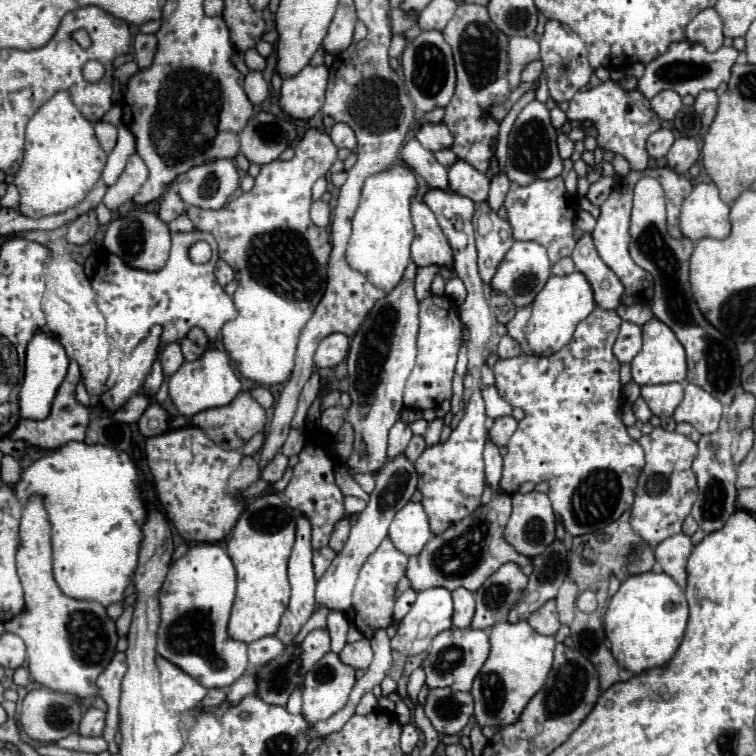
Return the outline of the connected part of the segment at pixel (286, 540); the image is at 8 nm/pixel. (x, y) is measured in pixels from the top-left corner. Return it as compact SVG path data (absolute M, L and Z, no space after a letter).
M263 494L249 500L237 520L227 540L227 552L237 570L237 596L229 618L229 636L233 640L251 644L277 632L291 592L287 562L295 542L295 522L297 512L279 494Z

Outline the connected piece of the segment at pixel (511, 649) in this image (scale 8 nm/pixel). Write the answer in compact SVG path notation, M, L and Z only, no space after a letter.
M519 620L515 624L511 622L499 622L495 624L491 630L489 630L489 642L491 642L491 652L489 652L489 658L487 662L483 664L481 672L477 674L475 682L473 682L473 698L475 698L475 718L483 730L483 734L487 738L491 738L499 726L505 726L505 724L513 724L519 714L523 712L523 708L527 706L527 702L541 690L541 686L545 684L547 680L547 674L551 670L551 664L553 664L553 650L555 650L555 638L553 636L543 636L543 634L537 634L529 624L527 620Z

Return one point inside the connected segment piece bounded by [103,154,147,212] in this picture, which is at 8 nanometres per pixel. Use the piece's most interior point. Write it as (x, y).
(135, 173)

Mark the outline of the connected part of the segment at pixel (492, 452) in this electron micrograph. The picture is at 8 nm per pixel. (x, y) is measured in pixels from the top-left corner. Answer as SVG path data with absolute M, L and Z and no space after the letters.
M487 436L487 442L485 442L485 476L487 476L487 484L493 486L497 492L501 492L499 488L499 478L501 478L501 466L503 466L503 460L501 460L501 454L499 454L499 448L493 444L493 440Z

